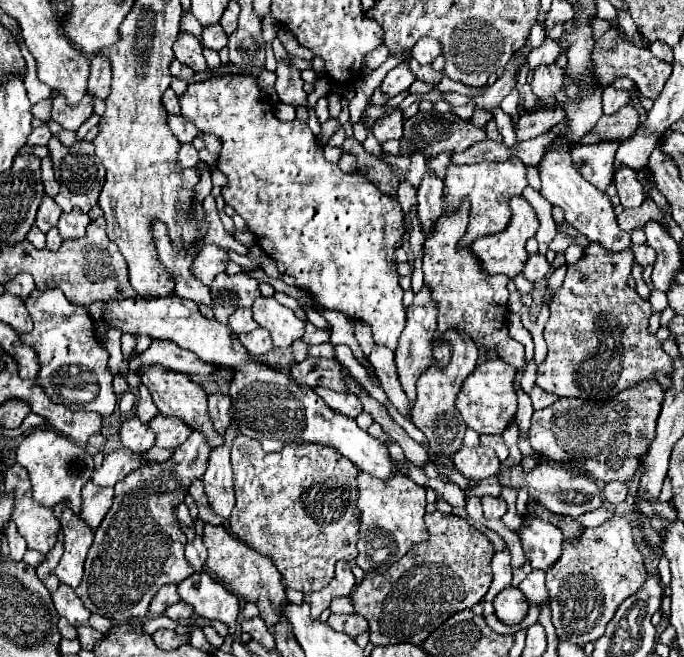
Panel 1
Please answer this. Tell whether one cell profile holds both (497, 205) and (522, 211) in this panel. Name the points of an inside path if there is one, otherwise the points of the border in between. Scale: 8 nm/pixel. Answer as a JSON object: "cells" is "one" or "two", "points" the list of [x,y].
{"cells":"two","points":[[477,239],[479,237],[495,235],[495,233],[502,233],[505,232],[505,229],[508,229],[512,217],[510,200],[514,196],[520,195]]}

